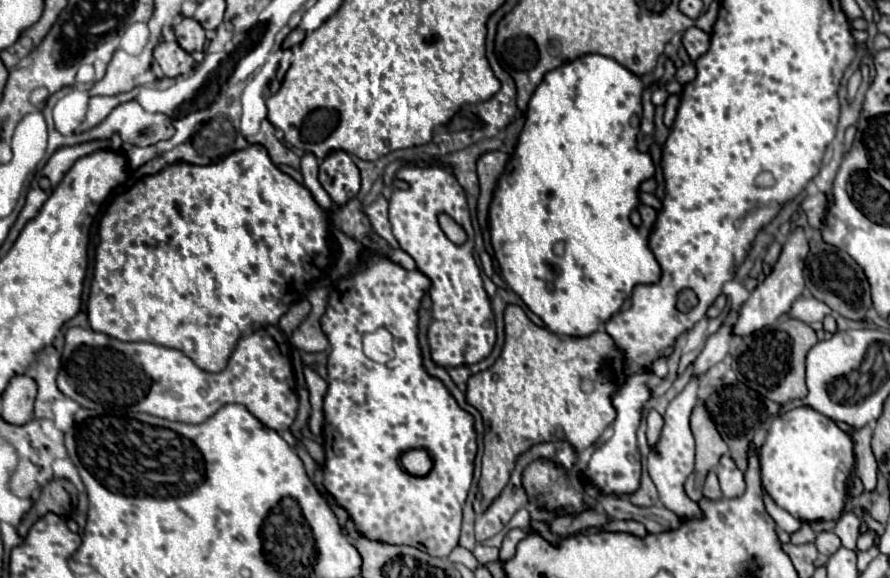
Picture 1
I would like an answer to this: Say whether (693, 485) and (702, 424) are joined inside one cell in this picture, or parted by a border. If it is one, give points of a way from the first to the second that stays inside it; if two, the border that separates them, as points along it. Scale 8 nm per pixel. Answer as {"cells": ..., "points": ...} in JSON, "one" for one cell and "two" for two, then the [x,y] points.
{"cells":"one","points":[[695,485]]}

